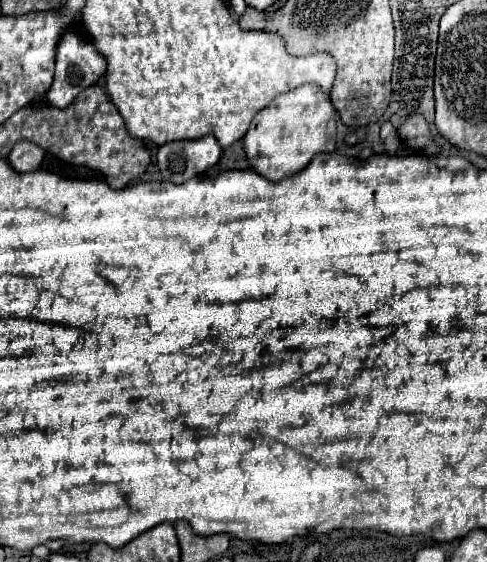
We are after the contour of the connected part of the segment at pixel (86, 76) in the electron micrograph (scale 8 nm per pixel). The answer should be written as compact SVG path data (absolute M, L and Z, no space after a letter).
M66 32L60 42L58 42L58 54L56 54L56 74L54 74L54 82L46 94L48 104L54 104L58 108L68 108L82 90L86 90L88 86L94 86L106 72L106 60L104 56L100 56L98 52L94 52L96 48L88 42L86 36L76 34L76 32Z

